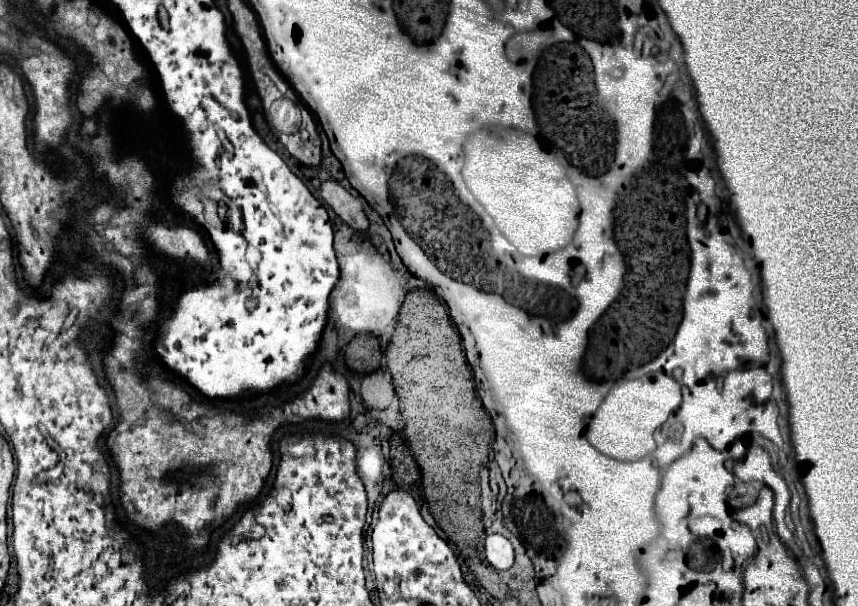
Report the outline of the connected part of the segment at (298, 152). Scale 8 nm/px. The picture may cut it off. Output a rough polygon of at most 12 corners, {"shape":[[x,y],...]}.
{"shape":[[312,116],[280,142],[304,166],[320,166],[320,136]]}

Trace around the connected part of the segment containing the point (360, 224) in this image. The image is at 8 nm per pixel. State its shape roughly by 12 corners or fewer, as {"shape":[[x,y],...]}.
{"shape":[[324,182],[320,196],[352,230],[366,232],[362,202],[338,182]]}

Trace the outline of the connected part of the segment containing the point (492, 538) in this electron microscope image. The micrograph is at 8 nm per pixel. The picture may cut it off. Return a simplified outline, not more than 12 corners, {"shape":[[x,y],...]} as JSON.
{"shape":[[500,534],[486,536],[482,560],[496,570],[514,564],[510,540]]}

